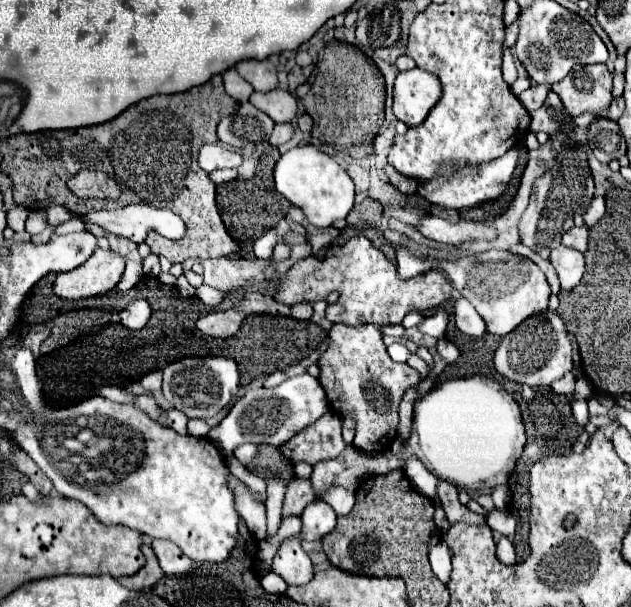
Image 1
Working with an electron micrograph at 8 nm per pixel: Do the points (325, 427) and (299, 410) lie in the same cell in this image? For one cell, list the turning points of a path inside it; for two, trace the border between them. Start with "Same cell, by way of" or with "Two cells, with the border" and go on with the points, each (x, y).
Two cells, with the border (279, 447), (284, 442), (291, 440), (298, 432), (310, 427), (321, 417), (324, 417), (324, 414), (331, 411)

